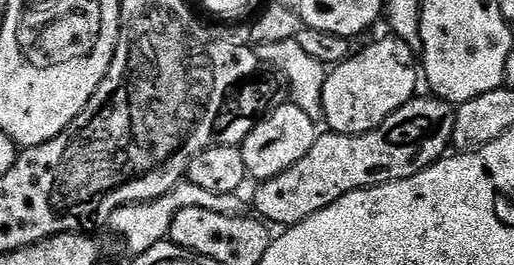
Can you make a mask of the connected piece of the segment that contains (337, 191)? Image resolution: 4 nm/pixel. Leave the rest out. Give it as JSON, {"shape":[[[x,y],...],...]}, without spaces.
{"shape":[[[414,96],[403,108],[387,116],[379,128],[366,134],[318,133],[311,152],[299,164],[291,164],[287,172],[279,172],[279,176],[256,187],[253,202],[251,198],[251,206],[258,210],[254,211],[274,227],[298,226],[351,192],[410,178],[441,161],[453,140],[457,111],[452,102],[436,96],[421,97]]]}

